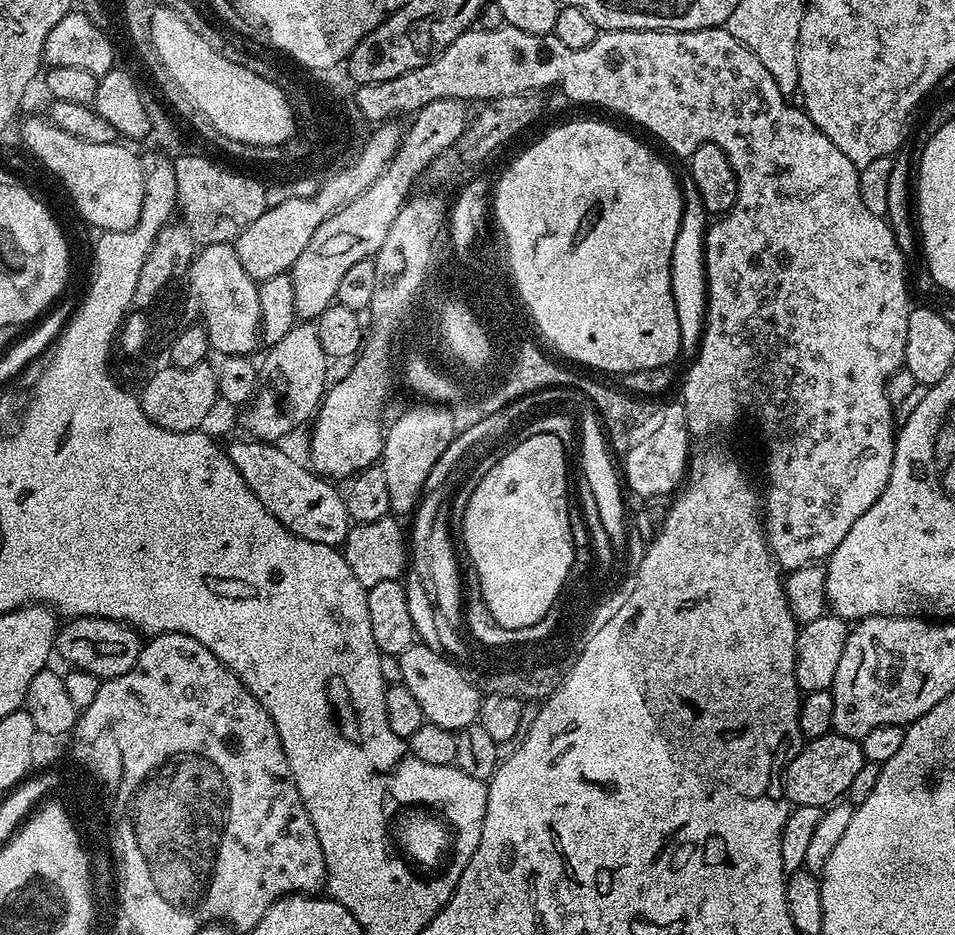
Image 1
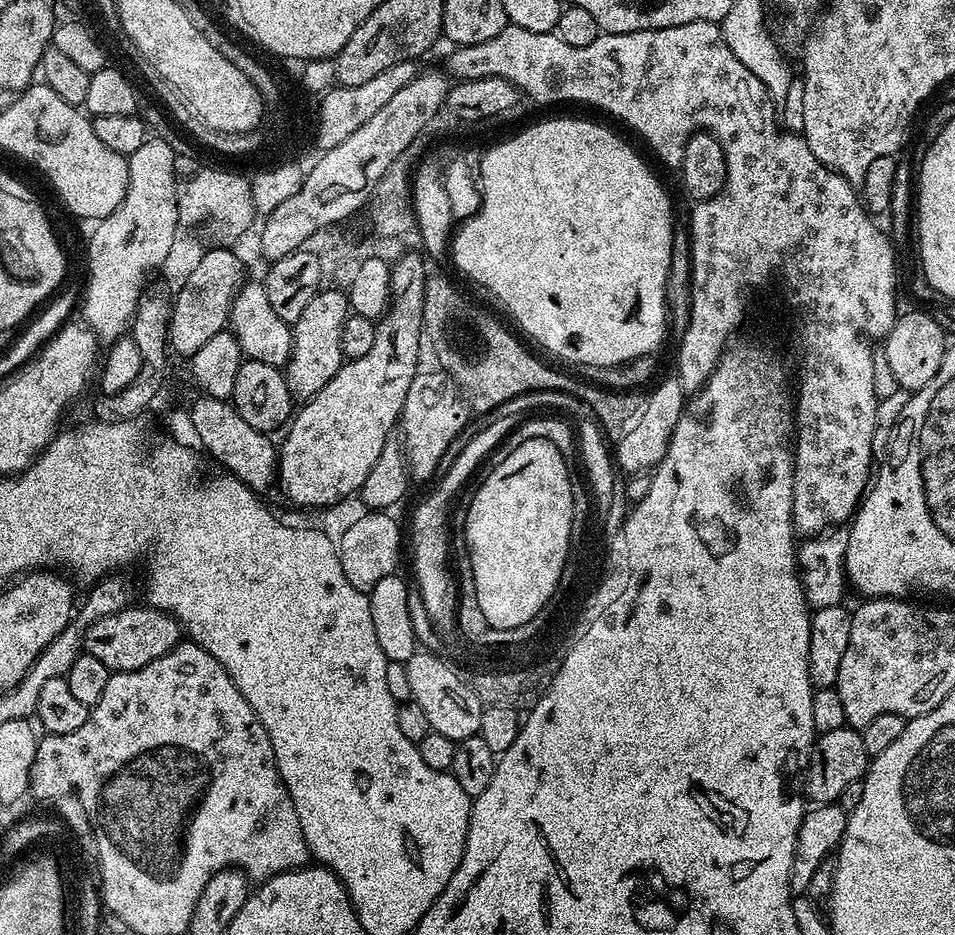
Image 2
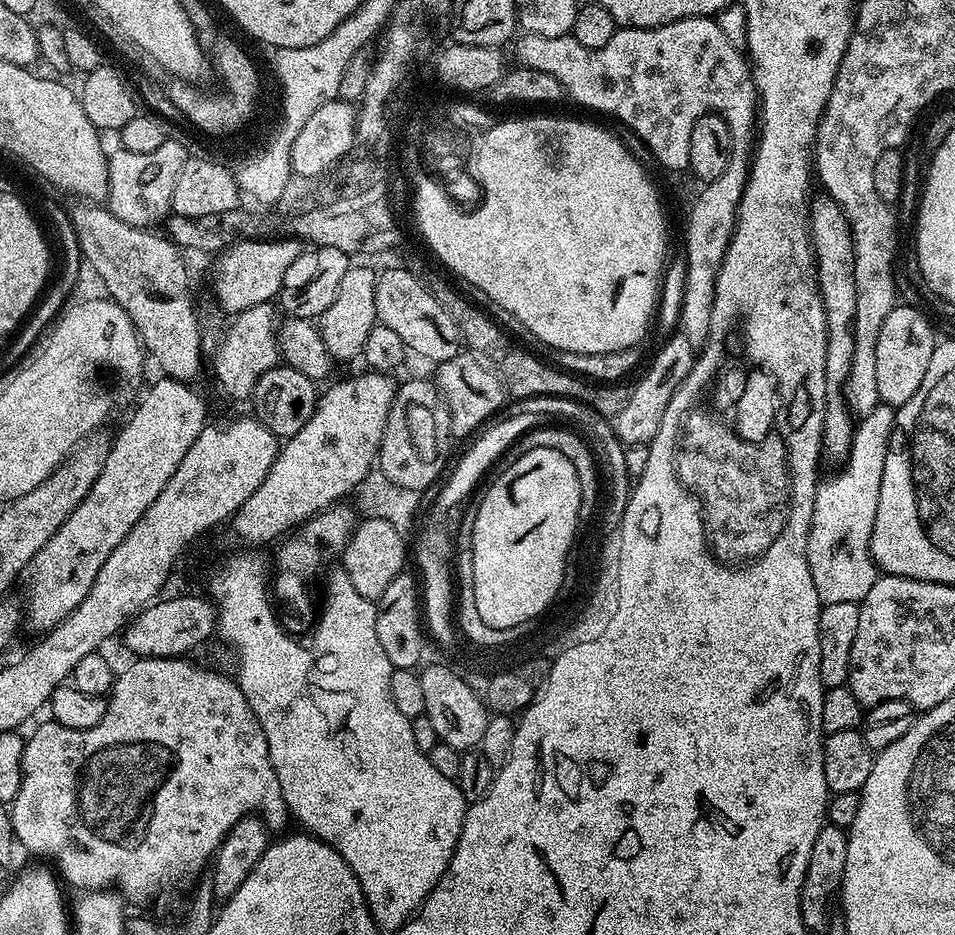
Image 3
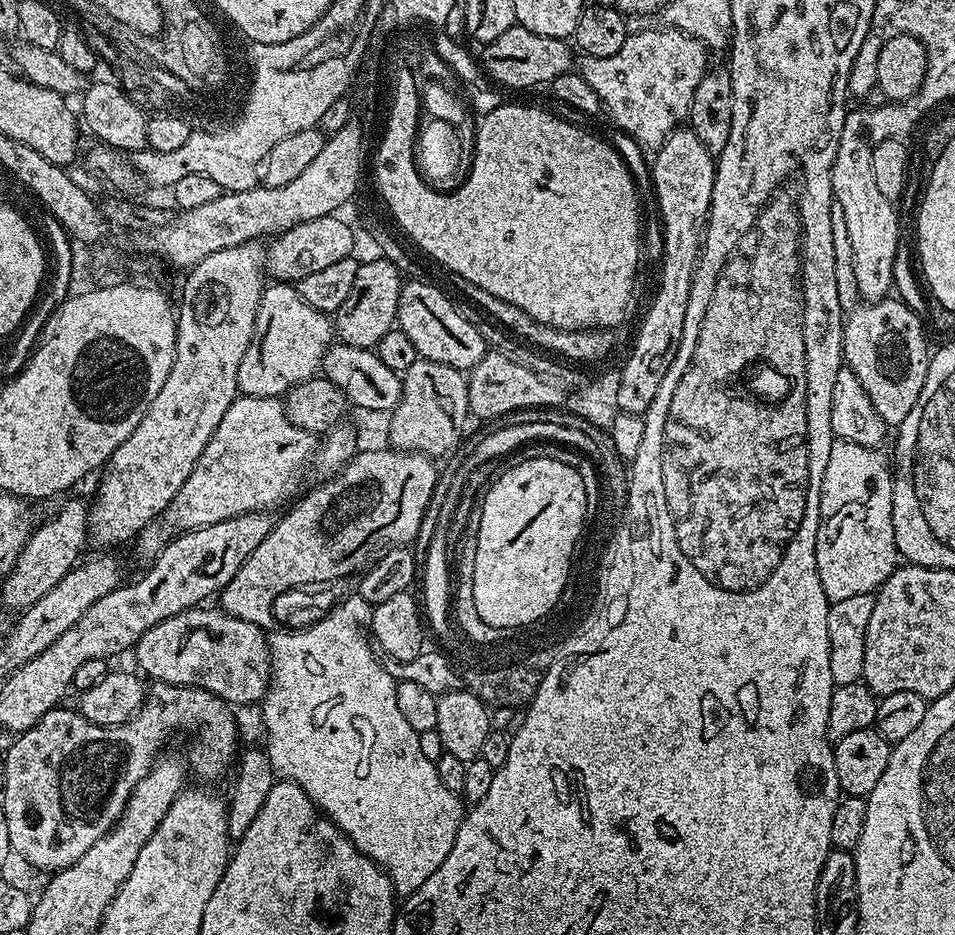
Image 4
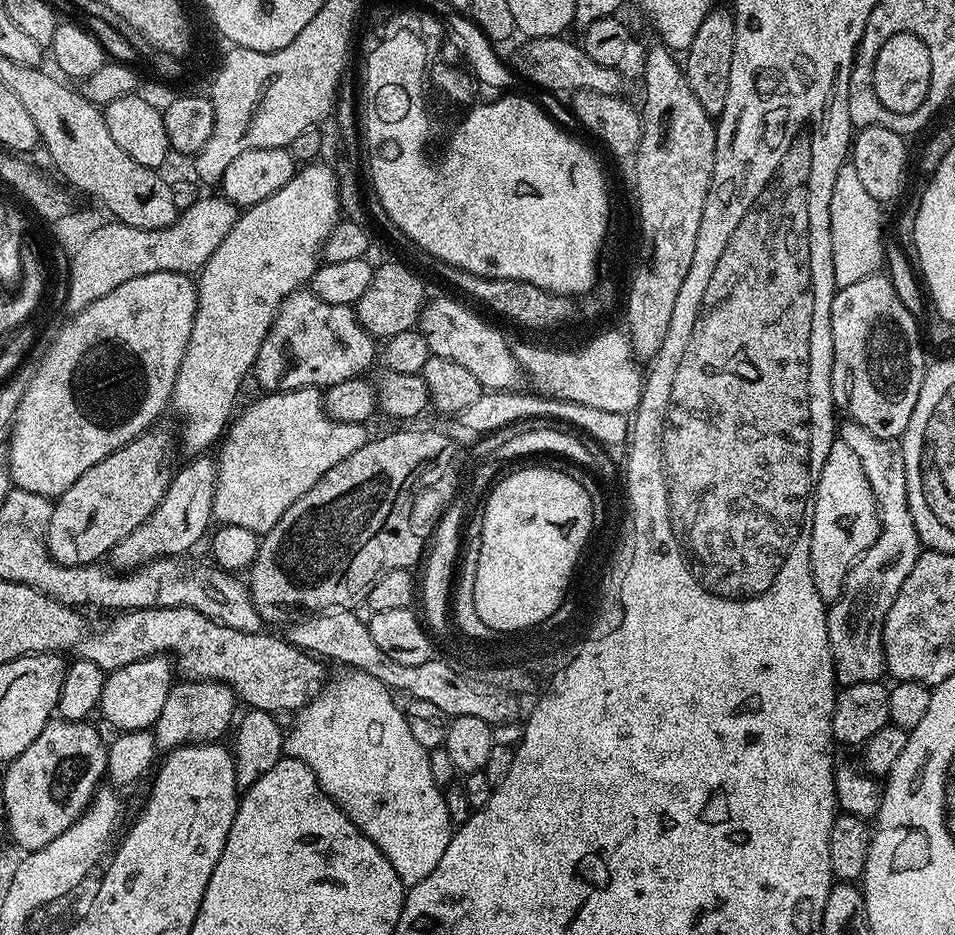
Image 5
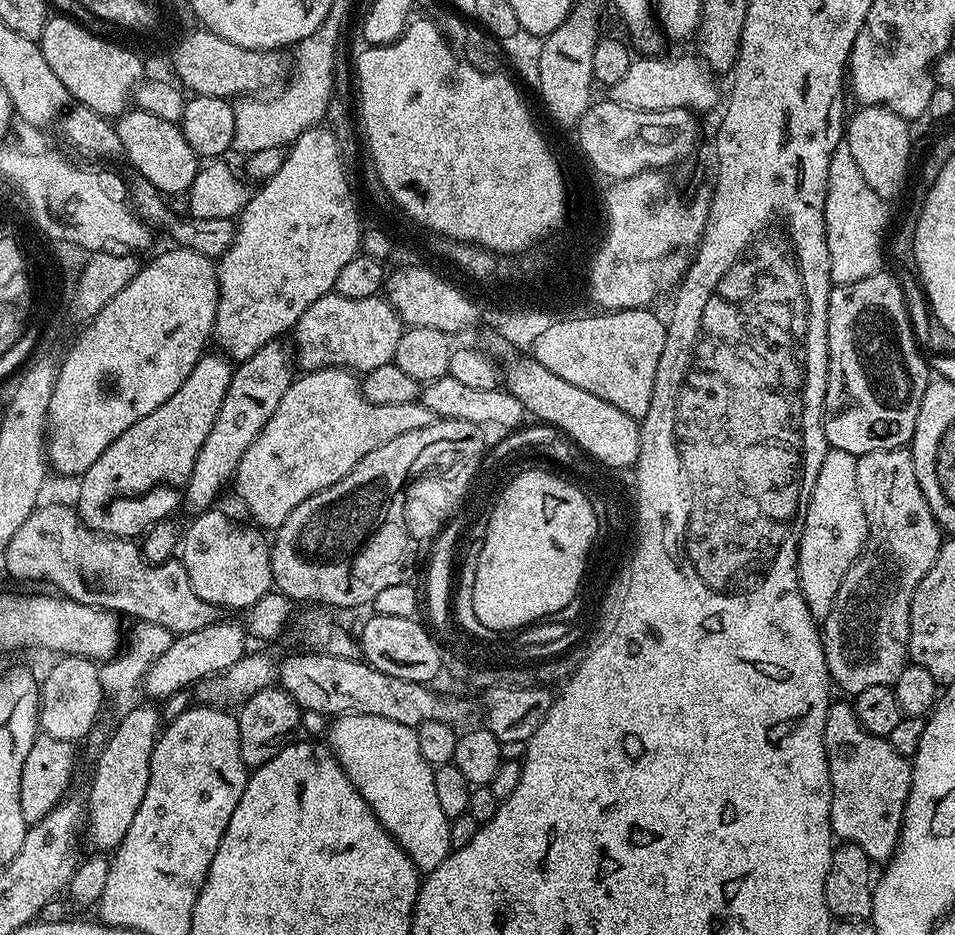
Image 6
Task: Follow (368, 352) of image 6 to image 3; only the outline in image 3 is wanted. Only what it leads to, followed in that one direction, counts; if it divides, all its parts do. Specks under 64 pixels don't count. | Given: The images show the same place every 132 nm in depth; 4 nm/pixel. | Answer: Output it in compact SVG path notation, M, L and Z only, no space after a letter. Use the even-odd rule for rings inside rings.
M271 303L250 306L235 313L232 329L224 336L220 349L216 352L216 361L212 368L216 371L216 380L220 388L232 400L247 401L252 395L254 386L266 370L281 363L280 342L278 339L277 309Z

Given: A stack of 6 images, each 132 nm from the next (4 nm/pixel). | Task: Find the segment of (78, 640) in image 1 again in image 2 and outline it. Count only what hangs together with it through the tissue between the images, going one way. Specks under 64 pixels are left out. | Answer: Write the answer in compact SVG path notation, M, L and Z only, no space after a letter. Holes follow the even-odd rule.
M129 606L106 618L98 618L84 631L83 651L98 658L98 662L102 662L109 673L138 670L154 662L154 658L162 658L162 654L181 643L182 629L176 617L151 606L136 607Z

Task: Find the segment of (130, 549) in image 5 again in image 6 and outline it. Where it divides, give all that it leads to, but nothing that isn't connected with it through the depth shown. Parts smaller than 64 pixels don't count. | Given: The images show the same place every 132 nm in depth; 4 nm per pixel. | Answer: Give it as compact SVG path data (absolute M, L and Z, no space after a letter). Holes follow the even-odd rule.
M283 339L271 340L250 354L250 358L235 365L230 390L226 390L226 398L222 398L222 410L218 410L214 427L206 442L202 442L198 458L194 458L194 470L188 479L188 487L184 490L183 503L189 504L193 513L202 513L217 503L215 500L220 487L235 477L238 462L242 462L242 454L246 454L246 450L250 450L250 442L262 434L266 422L270 422L274 410L278 410L282 394L286 394L291 386L294 379L294 356L289 345L284 343Z

